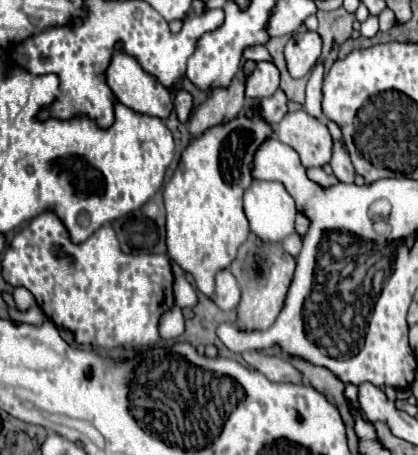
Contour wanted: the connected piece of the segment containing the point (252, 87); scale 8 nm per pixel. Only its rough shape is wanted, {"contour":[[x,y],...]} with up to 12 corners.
{"contour":[[256,63],[246,77],[246,97],[270,97],[280,83],[274,63]]}

